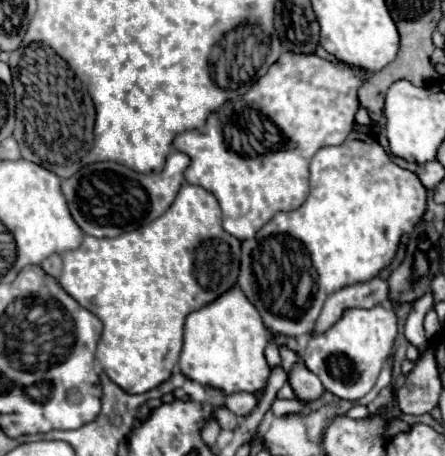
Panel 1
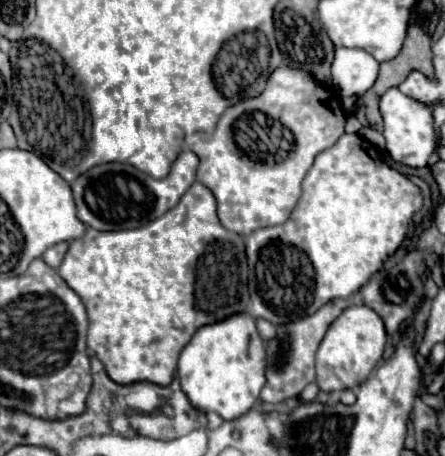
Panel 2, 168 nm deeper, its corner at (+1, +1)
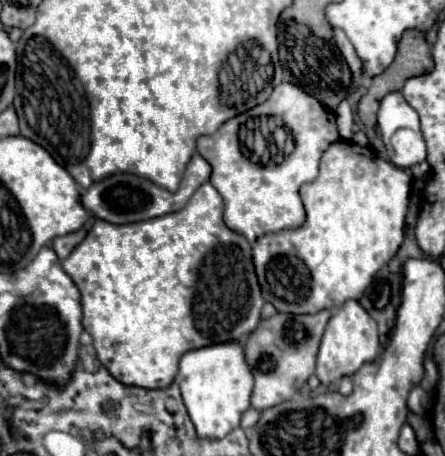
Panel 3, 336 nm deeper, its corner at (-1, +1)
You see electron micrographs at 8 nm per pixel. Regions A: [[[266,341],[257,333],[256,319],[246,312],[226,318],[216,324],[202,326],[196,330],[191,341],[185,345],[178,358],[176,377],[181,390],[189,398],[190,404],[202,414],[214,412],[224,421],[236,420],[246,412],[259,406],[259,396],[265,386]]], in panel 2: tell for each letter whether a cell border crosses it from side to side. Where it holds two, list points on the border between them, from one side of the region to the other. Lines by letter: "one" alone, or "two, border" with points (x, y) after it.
A: one

